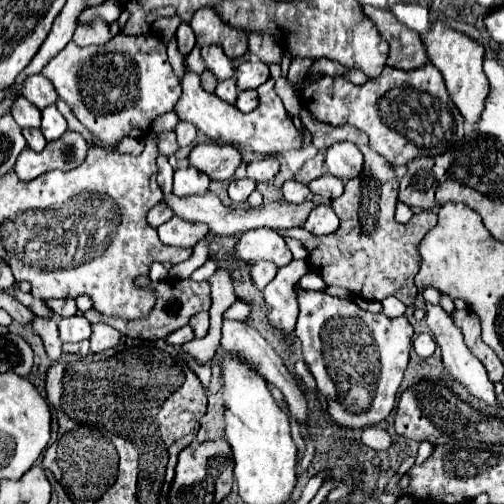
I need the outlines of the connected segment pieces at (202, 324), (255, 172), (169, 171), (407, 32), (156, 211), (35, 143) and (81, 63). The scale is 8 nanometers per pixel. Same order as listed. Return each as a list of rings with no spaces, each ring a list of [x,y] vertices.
[[[200,312],[194,318],[190,318],[190,326],[194,328],[196,338],[202,338],[208,332],[208,328],[210,328],[210,316],[208,316],[208,312]]]
[[[266,156],[262,160],[250,162],[246,168],[248,168],[248,178],[256,182],[264,182],[264,180],[272,180],[278,174],[280,160],[276,156]]]
[[[158,156],[158,186],[162,188],[164,194],[172,192],[172,174],[174,174],[174,168],[168,164],[168,158]]]
[[[362,6],[364,14],[374,22],[382,38],[388,42],[388,66],[402,68],[402,70],[414,70],[428,62],[426,50],[422,46],[422,38],[396,20],[396,16],[390,10],[374,8],[374,6]]]
[[[156,204],[150,212],[148,212],[148,224],[152,226],[152,228],[158,228],[160,224],[164,224],[166,220],[170,220],[174,216],[174,212],[164,204]]]
[[[24,128],[22,134],[24,134],[26,142],[28,142],[28,148],[40,152],[46,146],[46,138],[44,138],[44,134],[38,128]]]
[[[154,32],[144,36],[116,34],[110,42],[88,48],[80,48],[70,42],[42,68],[42,74],[52,80],[58,96],[70,104],[74,116],[82,122],[84,128],[92,132],[94,144],[102,146],[106,152],[114,152],[122,138],[142,138],[148,134],[154,118],[170,112],[182,96],[180,80],[166,56],[166,46]]]

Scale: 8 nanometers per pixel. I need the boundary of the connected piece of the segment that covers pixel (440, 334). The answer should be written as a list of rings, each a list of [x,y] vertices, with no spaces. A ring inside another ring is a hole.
[[[426,302],[426,324],[436,340],[436,344],[442,348],[442,360],[444,360],[444,366],[450,370],[450,374],[460,380],[470,394],[474,394],[476,398],[484,400],[486,404],[490,406],[500,406],[496,396],[494,396],[494,386],[492,382],[488,380],[488,374],[486,374],[486,368],[482,366],[482,362],[468,350],[468,346],[464,344],[462,340],[462,332],[458,330],[458,326],[454,326],[454,320],[452,320],[452,314],[444,312],[440,304],[430,304]]]

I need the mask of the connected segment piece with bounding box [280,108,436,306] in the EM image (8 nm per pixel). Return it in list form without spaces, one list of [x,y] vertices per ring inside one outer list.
[[[304,108],[300,118],[312,134],[322,134],[322,138],[342,138],[354,142],[364,154],[364,170],[358,178],[352,178],[344,186],[344,194],[338,196],[336,214],[340,218],[340,228],[330,236],[314,236],[304,228],[292,228],[280,232],[300,240],[308,250],[310,266],[324,278],[328,286],[344,286],[352,294],[364,300],[384,300],[386,296],[396,296],[406,306],[414,306],[418,288],[414,286],[414,276],[418,274],[418,242],[426,236],[430,228],[436,226],[434,212],[418,212],[410,222],[398,224],[394,220],[398,176],[394,166],[386,162],[380,154],[374,154],[368,146],[366,134],[354,130],[352,126],[326,126],[314,120]]]

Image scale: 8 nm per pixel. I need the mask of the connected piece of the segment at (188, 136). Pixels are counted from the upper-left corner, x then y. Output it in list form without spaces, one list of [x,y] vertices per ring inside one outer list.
[[[180,122],[180,124],[174,128],[174,132],[176,132],[178,146],[188,146],[188,144],[192,144],[192,140],[196,138],[196,128],[194,128],[194,124],[190,124],[190,122]]]

